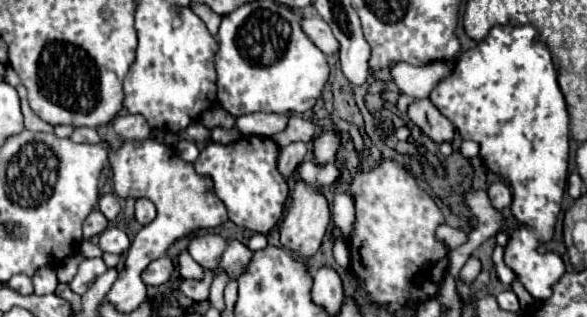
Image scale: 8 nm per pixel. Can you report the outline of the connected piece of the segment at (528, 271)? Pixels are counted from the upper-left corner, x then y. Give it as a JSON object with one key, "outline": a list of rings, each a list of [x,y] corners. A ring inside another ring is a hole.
{"outline":[[[532,25],[494,27],[480,45],[468,49],[458,57],[454,71],[446,79],[442,79],[430,93],[430,101],[438,107],[442,115],[446,115],[454,123],[462,139],[472,139],[480,143],[480,153],[486,159],[488,169],[510,181],[514,197],[512,213],[520,223],[528,225],[528,229],[518,229],[518,233],[512,233],[504,251],[504,261],[520,277],[530,295],[538,301],[544,301],[546,297],[550,297],[550,285],[554,285],[554,281],[558,281],[558,277],[562,277],[562,273],[566,271],[562,259],[540,257],[536,247],[540,241],[550,241],[554,233],[556,217],[560,213],[564,197],[566,177],[569,174],[570,139],[568,109],[564,95],[558,87],[556,69],[546,43],[540,39],[538,31]]]}

